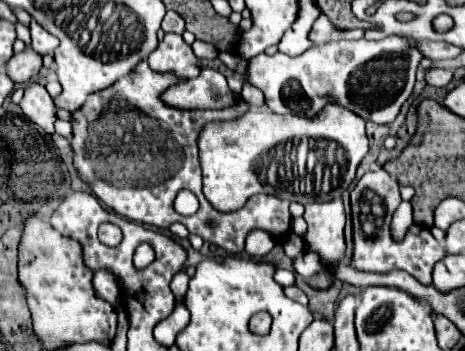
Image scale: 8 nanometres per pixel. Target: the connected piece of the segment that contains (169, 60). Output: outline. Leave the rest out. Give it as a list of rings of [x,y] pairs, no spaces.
[[[166,33],[158,43],[154,53],[148,55],[148,63],[154,71],[172,71],[184,79],[194,79],[200,75],[200,59],[192,53],[192,47],[182,39],[182,35]]]

